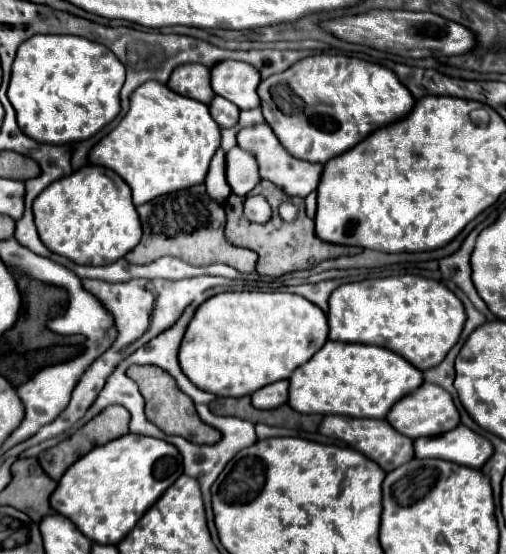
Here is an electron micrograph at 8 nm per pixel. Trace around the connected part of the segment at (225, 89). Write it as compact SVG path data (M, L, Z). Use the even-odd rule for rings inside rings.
M226 60L216 64L212 70L212 90L222 98L234 102L240 110L252 110L260 106L258 98L258 84L260 72L246 62Z

